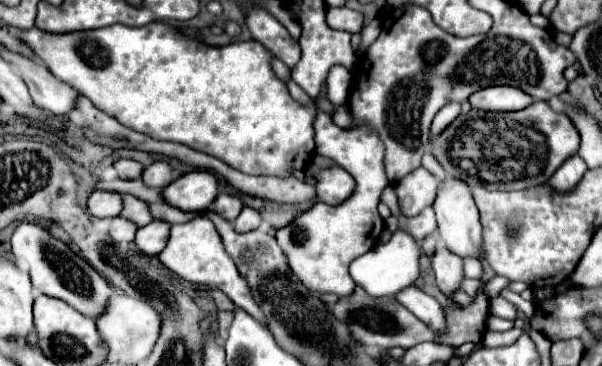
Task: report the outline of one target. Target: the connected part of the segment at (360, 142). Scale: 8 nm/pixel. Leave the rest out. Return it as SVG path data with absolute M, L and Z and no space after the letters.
M317 109L315 151L319 155L335 159L343 169L347 169L355 177L357 187L353 195L337 207L317 201L293 223L279 229L277 241L289 259L289 267L305 283L305 287L309 287L311 291L335 293L339 297L345 297L351 295L355 289L355 283L349 275L349 263L359 255L367 253L369 249L373 249L379 241L379 233L383 231L383 221L377 213L379 195L383 187L389 183L383 169L383 145L379 135L369 127L345 131L331 121L329 113Z

